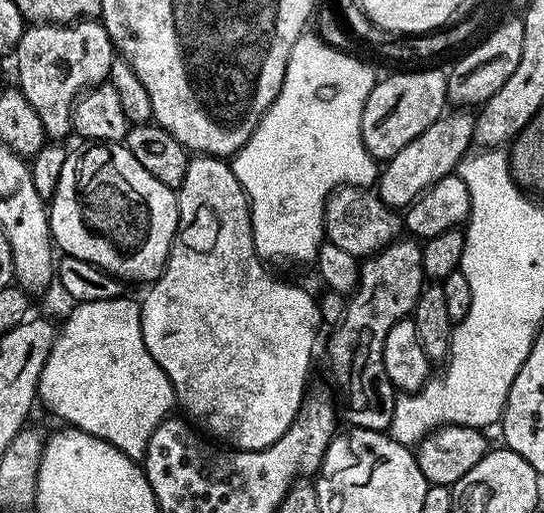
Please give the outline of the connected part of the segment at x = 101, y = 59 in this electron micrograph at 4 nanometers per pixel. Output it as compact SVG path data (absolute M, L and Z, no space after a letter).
M97 18L77 23L36 23L23 30L16 48L17 86L36 109L46 130L47 140L62 141L74 125L74 105L87 89L107 82L116 58L108 29Z

